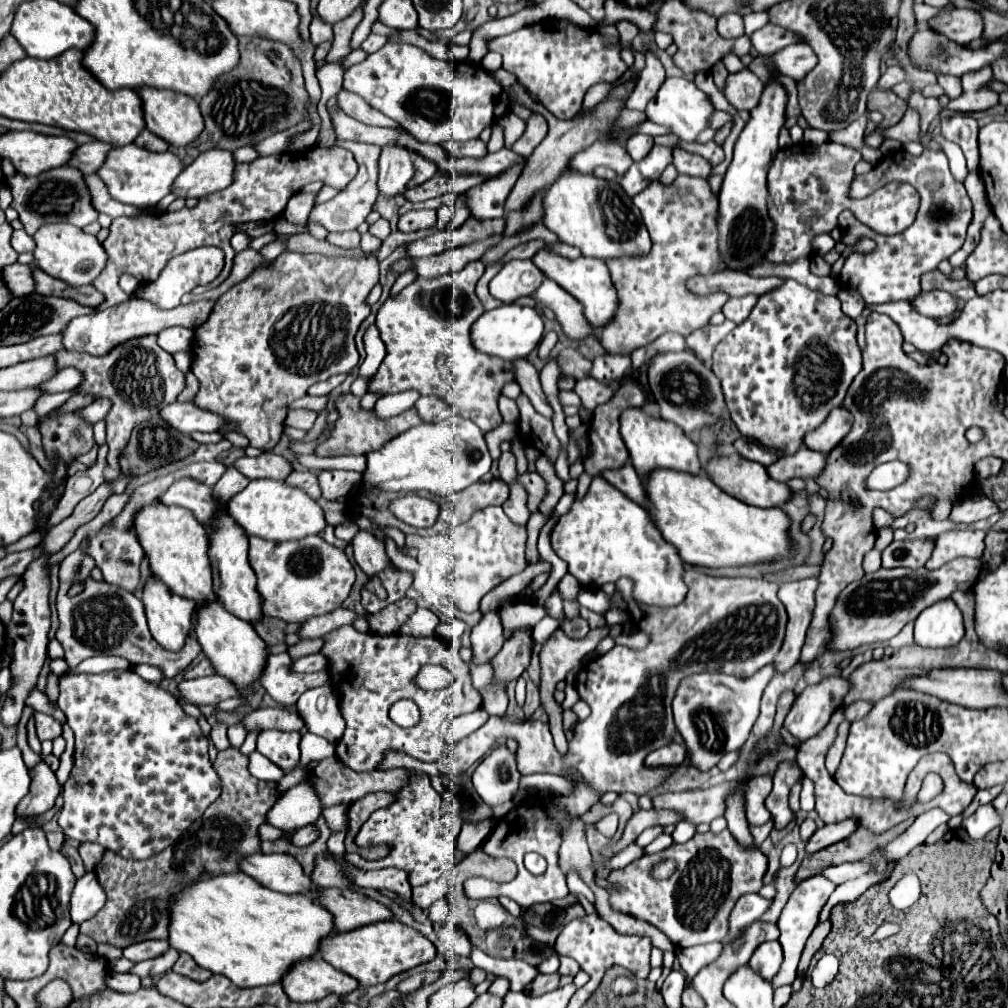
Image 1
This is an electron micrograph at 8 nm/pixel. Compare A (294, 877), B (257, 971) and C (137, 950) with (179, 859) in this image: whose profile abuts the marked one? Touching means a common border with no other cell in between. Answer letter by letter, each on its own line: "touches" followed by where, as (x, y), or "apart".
A: touches (244, 857)
B: touches (186, 886)
C: touches (145, 940)

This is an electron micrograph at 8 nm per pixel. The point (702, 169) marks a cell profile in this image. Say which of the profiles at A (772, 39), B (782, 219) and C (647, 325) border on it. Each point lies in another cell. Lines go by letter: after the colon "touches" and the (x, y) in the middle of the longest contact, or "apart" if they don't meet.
A: apart
B: apart
C: touches (692, 176)

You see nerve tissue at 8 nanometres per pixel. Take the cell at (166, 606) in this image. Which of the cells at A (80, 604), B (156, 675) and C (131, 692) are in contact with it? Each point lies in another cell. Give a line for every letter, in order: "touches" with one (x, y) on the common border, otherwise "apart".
A: touches (151, 633)
B: apart
C: apart

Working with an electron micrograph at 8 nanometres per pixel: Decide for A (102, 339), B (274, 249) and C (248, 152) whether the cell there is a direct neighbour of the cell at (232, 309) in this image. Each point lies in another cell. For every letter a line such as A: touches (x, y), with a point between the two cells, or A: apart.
A: touches (209, 317)
B: touches (278, 256)
C: apart

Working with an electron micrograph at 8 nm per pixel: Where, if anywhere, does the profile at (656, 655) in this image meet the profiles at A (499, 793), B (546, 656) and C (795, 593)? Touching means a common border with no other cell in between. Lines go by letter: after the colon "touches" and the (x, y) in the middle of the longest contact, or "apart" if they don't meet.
A: touches (489, 751)
B: touches (554, 742)
C: touches (786, 622)

